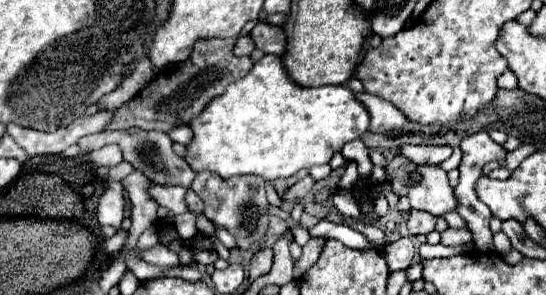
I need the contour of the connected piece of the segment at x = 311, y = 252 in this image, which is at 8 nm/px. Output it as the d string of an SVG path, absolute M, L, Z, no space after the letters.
M315 237L315 239L309 239L309 243L303 247L303 255L301 259L295 263L295 279L299 279L317 259L319 259L319 253L323 251L325 247L325 237Z

